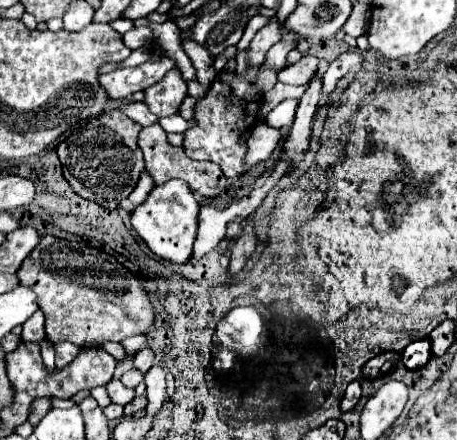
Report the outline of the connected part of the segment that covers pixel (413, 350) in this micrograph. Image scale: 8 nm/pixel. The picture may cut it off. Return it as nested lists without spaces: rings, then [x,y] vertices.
[[[429,338],[411,342],[411,344],[405,346],[405,350],[403,350],[403,364],[405,364],[409,370],[417,370],[417,368],[425,366],[425,364],[429,362],[429,358],[431,358]]]

